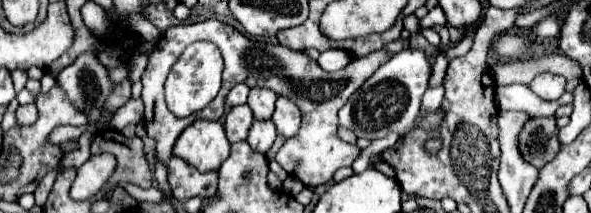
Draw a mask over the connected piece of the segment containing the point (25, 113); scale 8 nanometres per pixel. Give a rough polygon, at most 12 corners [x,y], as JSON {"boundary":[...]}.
{"boundary":[[37,106],[17,108],[17,124],[31,126],[37,122]]}

